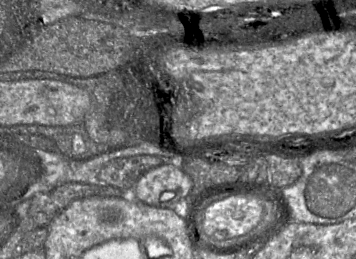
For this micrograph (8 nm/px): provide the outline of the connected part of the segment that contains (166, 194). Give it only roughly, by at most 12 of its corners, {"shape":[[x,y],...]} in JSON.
{"shape":[[172,164],[132,186],[137,200],[171,208],[190,197],[191,178]]}

